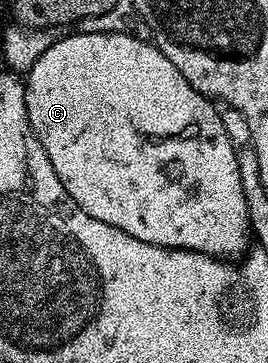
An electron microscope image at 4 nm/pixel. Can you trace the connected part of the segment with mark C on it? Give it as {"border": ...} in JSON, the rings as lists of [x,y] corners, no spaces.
{"border":[[[76,32],[71,35],[61,35],[52,43],[50,50],[46,50],[46,54],[42,54],[38,62],[34,62],[34,66],[26,73],[24,93],[26,114],[32,132],[42,150],[46,150],[46,158],[50,158],[54,174],[58,174],[72,201],[86,214],[159,248],[181,248],[187,252],[201,252],[217,258],[243,257],[250,248],[246,194],[242,190],[242,178],[238,170],[238,150],[226,134],[226,126],[222,126],[217,105],[198,90],[194,90],[194,86],[190,86],[190,82],[182,78],[182,70],[178,70],[178,66],[174,66],[174,62],[170,62],[170,58],[166,58],[166,54],[162,54],[155,43],[109,32]]]}

